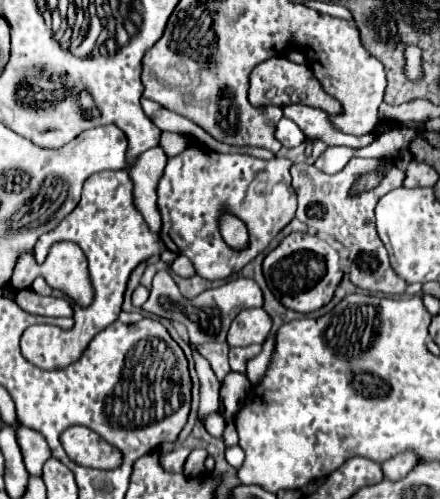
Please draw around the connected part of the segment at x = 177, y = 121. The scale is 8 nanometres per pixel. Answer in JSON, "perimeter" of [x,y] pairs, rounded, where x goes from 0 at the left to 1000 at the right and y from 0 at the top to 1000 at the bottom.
{"perimeter":[[[323,196],[323,220],[368,265],[405,265],[405,269],[441,273],[450,285],[459,285],[473,297],[486,297],[491,305],[545,305],[545,309],[568,309],[568,313],[582,313],[582,317],[623,317],[623,305],[614,305],[605,297],[586,297],[586,293],[523,293],[523,289],[495,285],[491,277],[482,277],[468,261],[459,261],[436,240],[427,240],[427,236],[400,228],[400,224],[386,224],[386,220],[368,216],[364,208],[336,200],[336,196]]]}

